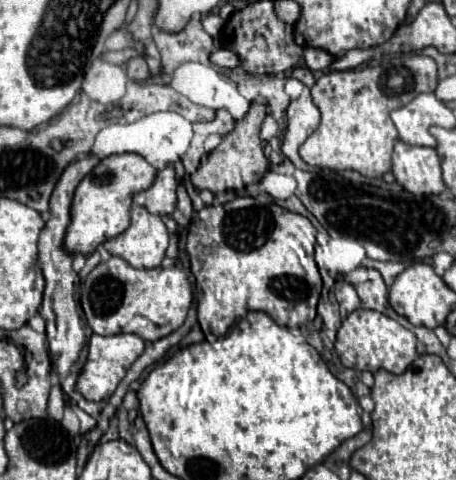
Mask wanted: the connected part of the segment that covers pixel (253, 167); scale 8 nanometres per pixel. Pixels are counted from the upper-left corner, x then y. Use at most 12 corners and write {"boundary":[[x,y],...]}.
{"boundary":[[253,103],[191,175],[211,193],[259,183],[269,169]]}

